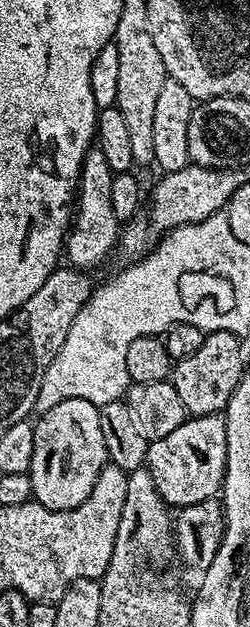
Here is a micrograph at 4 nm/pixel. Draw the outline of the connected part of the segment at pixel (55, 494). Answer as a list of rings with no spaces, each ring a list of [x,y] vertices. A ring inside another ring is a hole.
[[[67,399],[34,423],[34,461],[28,474],[32,476],[35,502],[46,509],[73,511],[94,489],[98,473],[109,462],[106,441],[102,437],[100,409],[90,401]]]

